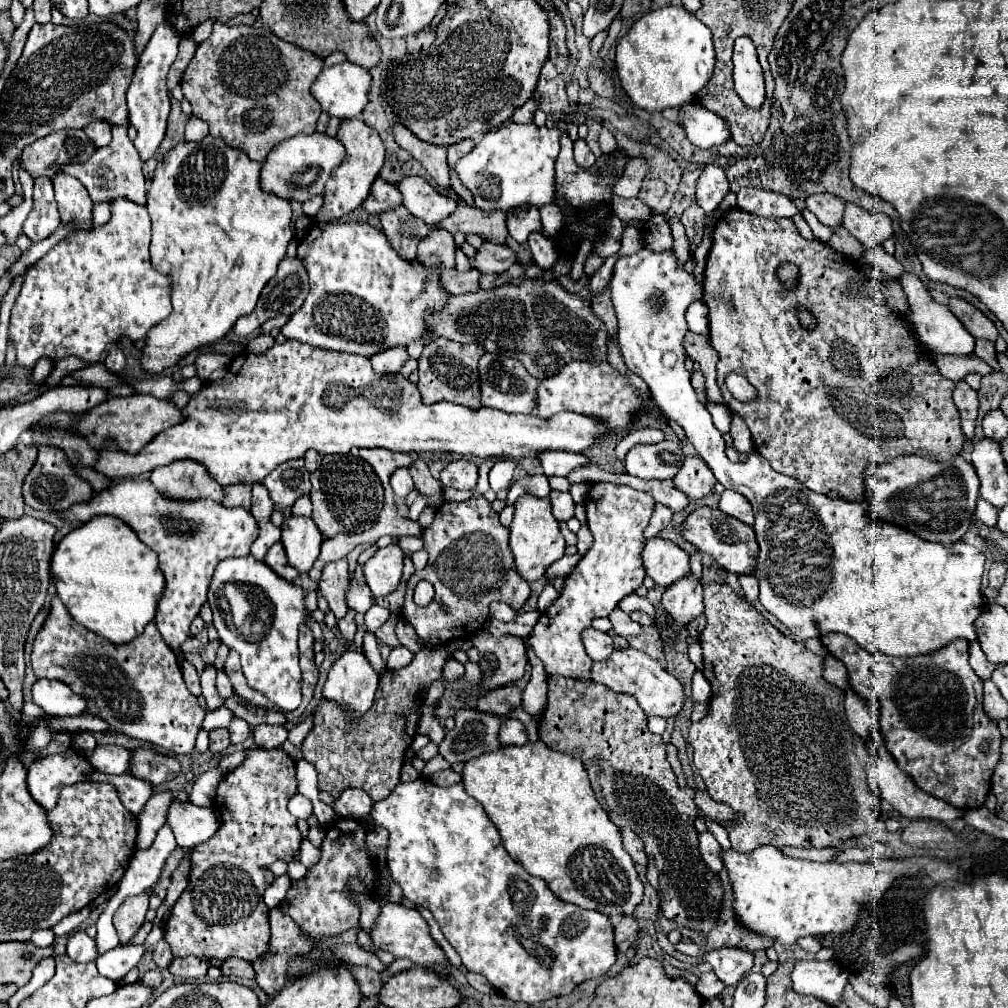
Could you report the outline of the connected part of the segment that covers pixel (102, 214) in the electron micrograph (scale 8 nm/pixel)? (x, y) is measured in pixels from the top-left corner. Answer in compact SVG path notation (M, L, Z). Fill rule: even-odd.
M101 203L101 205L95 205L93 207L93 225L103 225L103 223L107 223L109 221L109 213L111 213L111 209L109 209L109 203Z

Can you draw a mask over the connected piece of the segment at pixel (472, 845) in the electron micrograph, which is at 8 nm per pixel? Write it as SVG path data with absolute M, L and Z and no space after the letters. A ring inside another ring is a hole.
M421 777L399 783L387 799L371 807L371 817L373 825L389 831L387 865L393 879L401 885L403 895L433 913L443 935L459 953L465 969L483 975L503 997L539 1003L569 995L579 983L603 977L615 965L617 949L609 917L559 901L543 879L523 871L523 867L507 855L499 843L499 833L491 827L483 807L465 793L463 783L439 787Z

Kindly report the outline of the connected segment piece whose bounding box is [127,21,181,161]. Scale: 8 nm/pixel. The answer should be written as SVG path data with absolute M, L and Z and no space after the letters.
M165 21L161 23L155 33L151 35L145 51L139 57L139 67L135 71L135 77L127 89L127 105L129 105L129 119L131 125L137 129L137 139L135 147L141 155L143 161L155 155L157 147L163 141L165 127L167 127L167 117L169 117L169 95L167 95L167 73L171 63L177 57L177 47L179 47L181 35L173 31L173 27Z

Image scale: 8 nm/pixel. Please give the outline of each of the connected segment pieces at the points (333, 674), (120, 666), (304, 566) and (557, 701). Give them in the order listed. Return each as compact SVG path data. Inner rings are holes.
M349 649L333 661L323 695L353 711L351 717L357 719L371 707L377 683L379 675L373 671L367 657Z
M55 595L51 601L49 617L45 619L41 631L35 637L31 665L33 665L33 671L37 677L63 681L77 695L85 697L85 701L87 701L85 713L97 715L103 721L107 721L111 731L159 745L159 747L175 751L175 753L191 753L195 749L195 737L203 723L205 709L197 703L197 697L193 693L189 693L189 689L185 687L181 667L177 665L177 657L175 657L173 649L165 643L165 639L159 635L155 621L147 623L145 631L139 637L135 637L133 641L115 645L115 643L103 641L99 635L77 625L71 619L71 615L67 613L61 599Z
M287 517L281 525L281 543L287 551L289 563L307 573L319 557L323 535L309 517Z
M559 675L549 677L547 683L549 683L549 703L539 725L539 739L545 741L555 751L581 757L587 769L587 775L591 779L595 797L601 803L601 807L607 811L609 819L617 827L631 827L643 839L647 857L653 859L657 871L661 873L659 885L657 885L657 897L659 897L659 907L663 915L671 923L693 929L699 935L717 927L717 917L723 905L725 891L723 891L719 875L707 867L707 863L703 861L699 853L699 833L693 825L699 813L693 801L697 789L677 785L677 777L667 761L665 743L661 735L655 735L647 729L647 715L643 713L635 697L625 695L625 693L615 693L609 687L593 683L593 681L567 679Z

